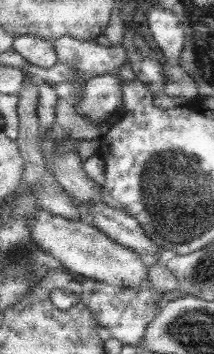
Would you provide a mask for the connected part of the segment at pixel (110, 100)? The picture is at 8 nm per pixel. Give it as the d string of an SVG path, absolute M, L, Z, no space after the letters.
M109 74L89 78L83 81L79 97L78 114L91 123L105 123L121 105L121 82Z

